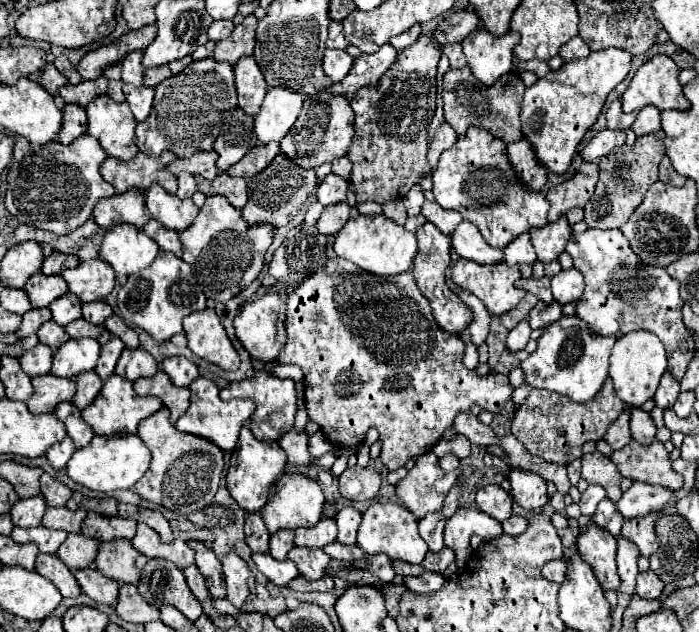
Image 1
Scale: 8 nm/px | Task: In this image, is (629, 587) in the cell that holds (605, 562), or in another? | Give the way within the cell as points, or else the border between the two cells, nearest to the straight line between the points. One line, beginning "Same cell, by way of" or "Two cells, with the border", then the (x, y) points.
Two cells, with the border (616, 536), (616, 562), (618, 565), (618, 574), (621, 580), (621, 586), (618, 592)

